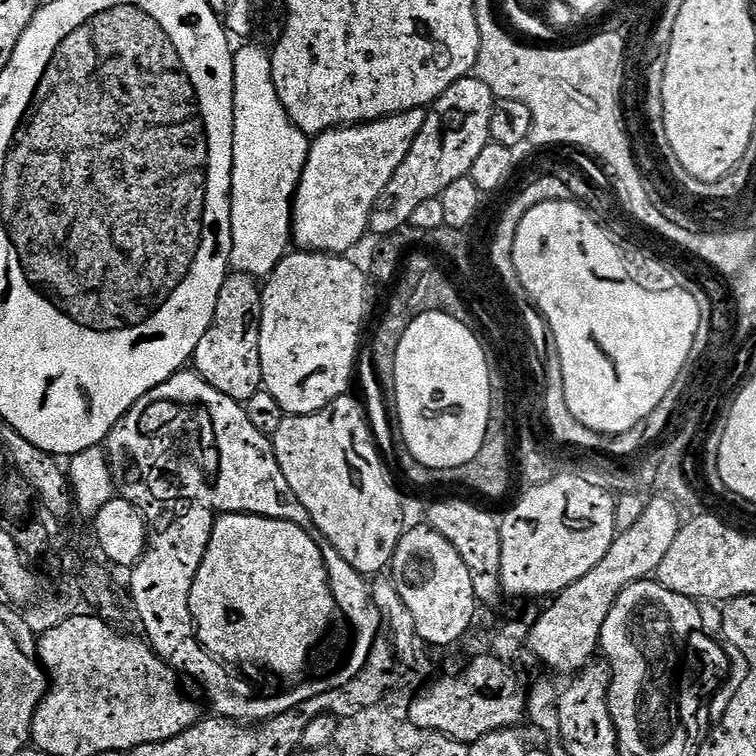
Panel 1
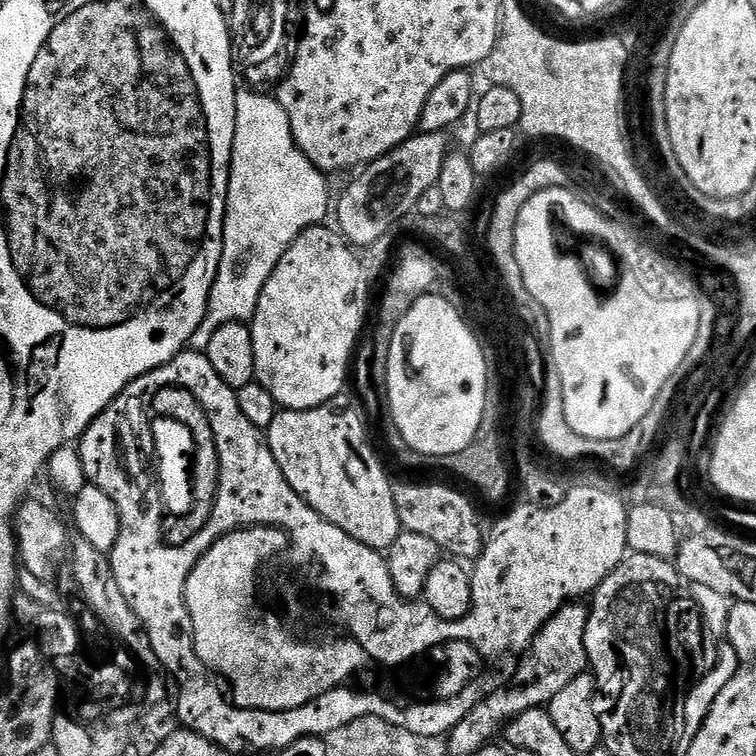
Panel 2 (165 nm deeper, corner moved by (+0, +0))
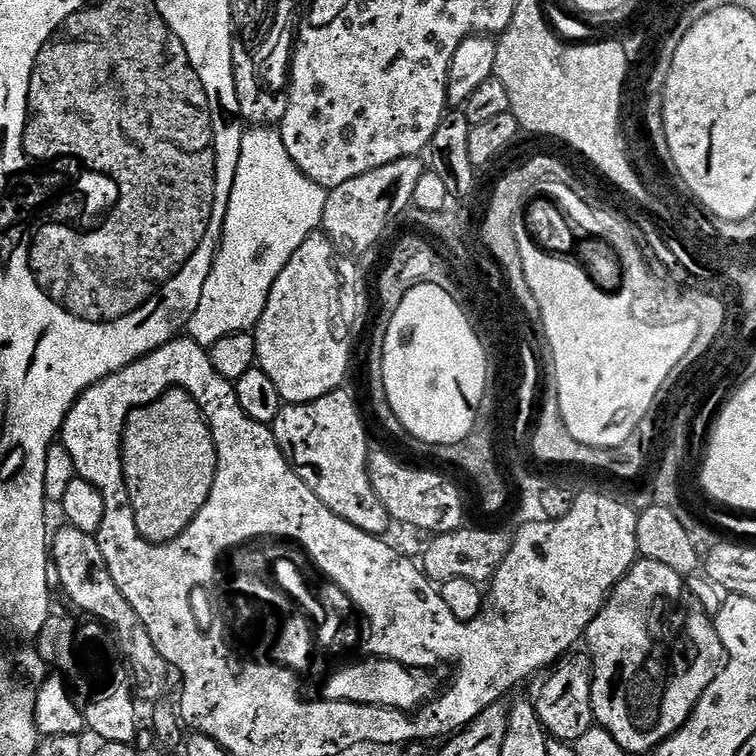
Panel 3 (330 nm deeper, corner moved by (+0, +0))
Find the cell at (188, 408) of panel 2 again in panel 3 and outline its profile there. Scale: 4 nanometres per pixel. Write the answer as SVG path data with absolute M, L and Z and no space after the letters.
M171 388L154 402L130 413L122 436L122 466L135 528L150 543L164 544L185 532L213 490L217 477L217 447L201 408L188 391Z

